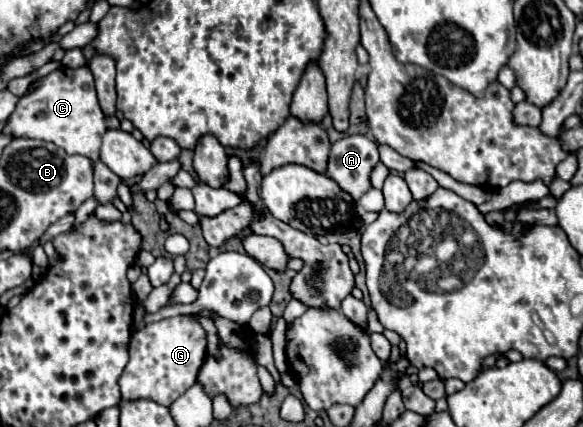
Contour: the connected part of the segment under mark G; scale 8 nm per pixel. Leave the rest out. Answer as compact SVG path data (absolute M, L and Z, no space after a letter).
M189 315L169 317L155 323L147 323L143 329L137 329L129 343L129 363L123 369L123 375L119 377L119 389L123 401L135 401L135 399L151 399L159 405L169 407L177 397L181 397L197 379L197 369L201 367L201 361L207 353L207 339L205 329L193 321Z

